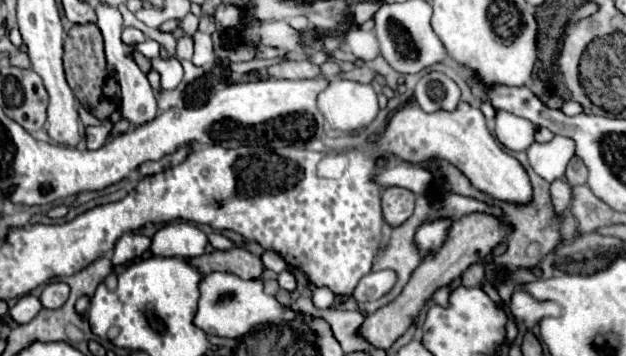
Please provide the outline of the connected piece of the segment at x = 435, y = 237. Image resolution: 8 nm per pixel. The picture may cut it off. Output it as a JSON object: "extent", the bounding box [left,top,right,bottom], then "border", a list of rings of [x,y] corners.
{"extent":[415,220,451,252],"border":[[[435,220],[435,222],[427,222],[423,224],[423,228],[419,228],[419,232],[415,234],[415,242],[419,244],[421,252],[427,250],[435,250],[439,248],[439,244],[443,244],[443,236],[447,236],[447,228],[451,228],[451,220]]]}

